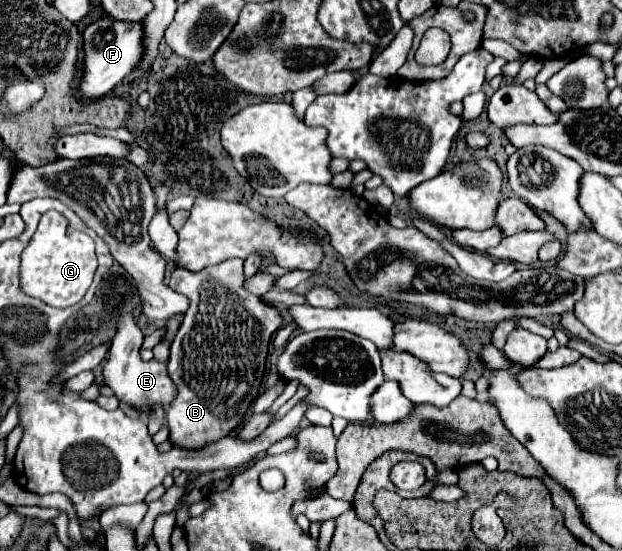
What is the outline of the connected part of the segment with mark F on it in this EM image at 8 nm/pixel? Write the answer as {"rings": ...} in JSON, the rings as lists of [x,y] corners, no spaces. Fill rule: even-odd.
{"rings":[[[98,19],[84,31],[84,75],[80,81],[80,95],[84,101],[104,97],[114,89],[116,83],[120,83],[126,75],[130,75],[144,57],[144,25],[142,23],[128,23],[128,21],[116,21],[116,19]]]}

